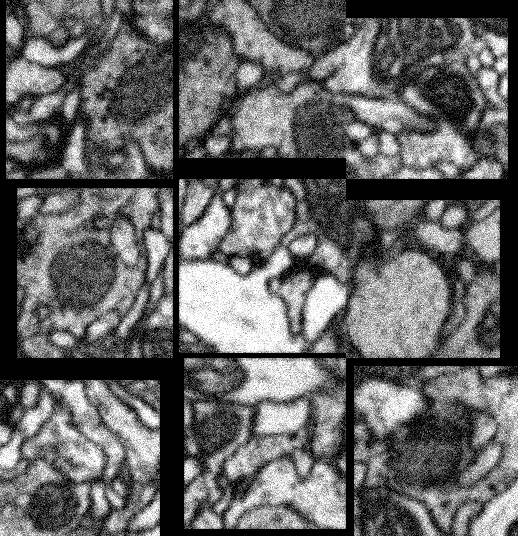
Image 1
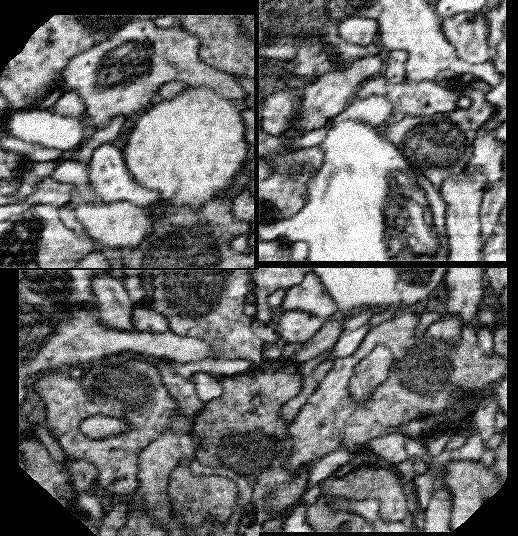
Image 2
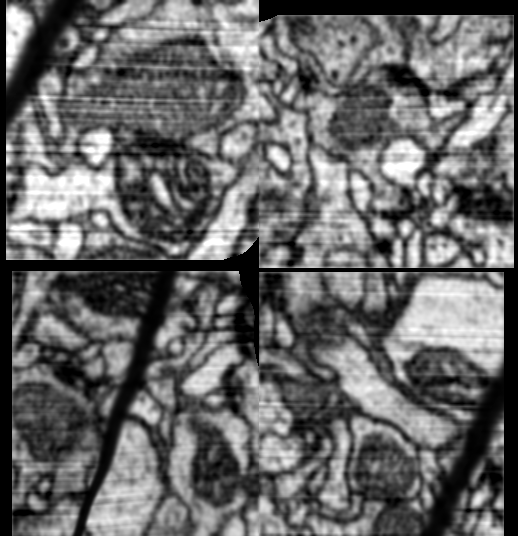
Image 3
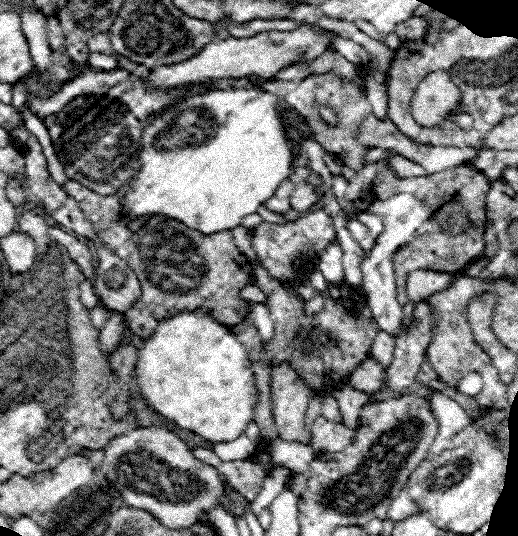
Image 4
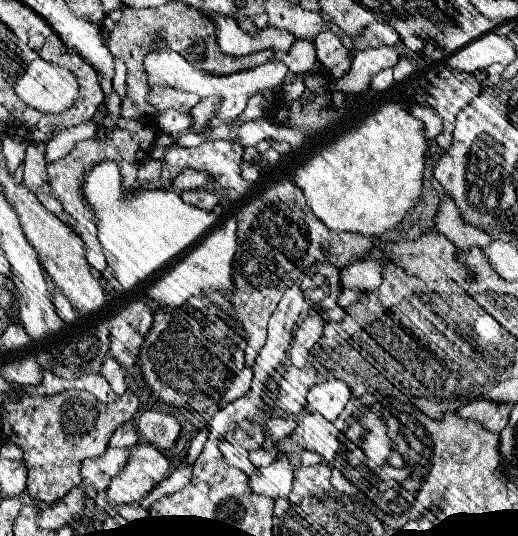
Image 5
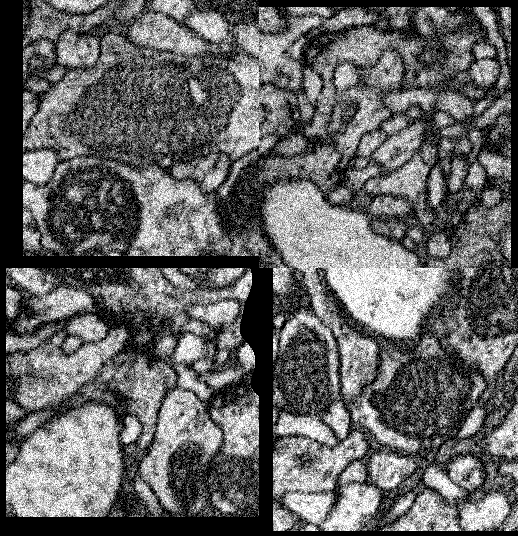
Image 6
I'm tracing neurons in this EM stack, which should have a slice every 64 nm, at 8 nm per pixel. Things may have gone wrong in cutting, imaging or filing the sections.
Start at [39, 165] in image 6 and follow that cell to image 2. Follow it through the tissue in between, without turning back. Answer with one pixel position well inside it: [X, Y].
[361, 29]

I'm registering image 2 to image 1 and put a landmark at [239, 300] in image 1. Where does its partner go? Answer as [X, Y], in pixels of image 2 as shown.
[327, 223]

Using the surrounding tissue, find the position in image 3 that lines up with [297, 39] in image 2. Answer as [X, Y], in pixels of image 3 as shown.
[122, 84]

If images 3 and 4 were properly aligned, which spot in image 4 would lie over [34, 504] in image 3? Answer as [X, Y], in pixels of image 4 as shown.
[242, 285]

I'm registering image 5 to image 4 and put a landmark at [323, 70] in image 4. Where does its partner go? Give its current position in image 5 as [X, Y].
[64, 205]

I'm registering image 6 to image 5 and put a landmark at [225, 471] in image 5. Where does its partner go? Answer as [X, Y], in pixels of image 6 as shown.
[446, 509]

